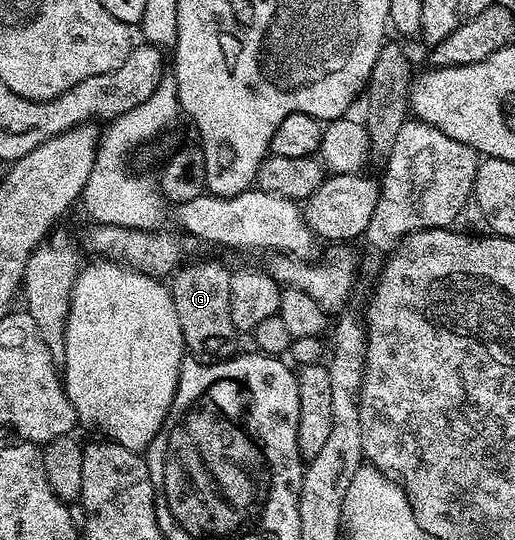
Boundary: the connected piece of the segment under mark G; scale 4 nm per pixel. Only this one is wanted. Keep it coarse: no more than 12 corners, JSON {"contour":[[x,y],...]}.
{"contour":[[212,258],[170,278],[184,349],[231,358],[233,271]]}

